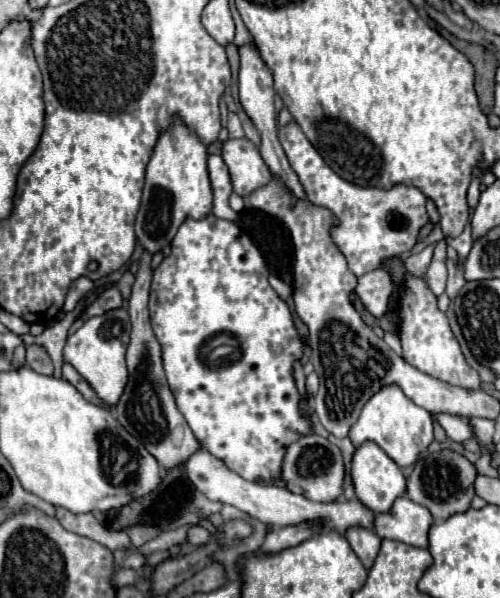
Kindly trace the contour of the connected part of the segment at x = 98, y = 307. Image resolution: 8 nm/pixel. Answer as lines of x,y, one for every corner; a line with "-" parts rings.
111,286
107,290
103,290
97,300
93,304
87,306
87,310
83,312
83,318
91,318
91,316
99,316
107,310
113,310
113,308
121,308
123,304
123,298
121,298
121,292
117,286

